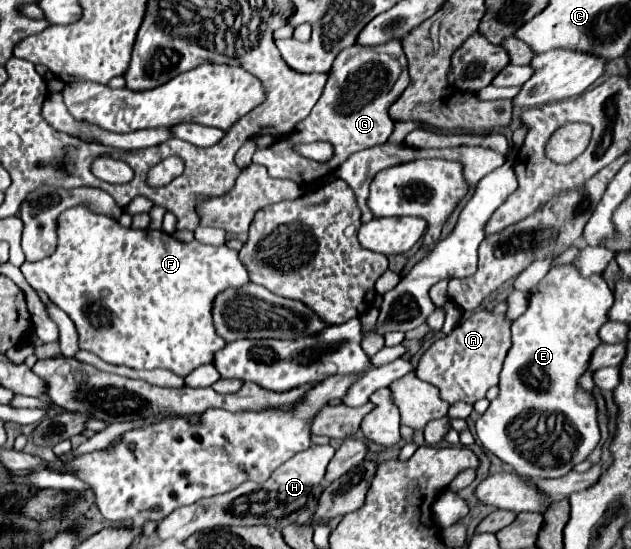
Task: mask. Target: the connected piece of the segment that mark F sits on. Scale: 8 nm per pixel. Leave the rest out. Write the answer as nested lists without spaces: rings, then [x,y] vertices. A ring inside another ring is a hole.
[[[78,204],[68,208],[66,212],[60,214],[58,218],[58,248],[52,256],[38,260],[38,262],[24,262],[20,268],[26,276],[26,280],[30,282],[30,286],[38,292],[44,292],[48,296],[50,302],[54,302],[60,310],[64,310],[72,322],[78,328],[80,334],[80,348],[94,352],[96,356],[100,356],[102,360],[106,360],[108,364],[120,364],[136,370],[152,370],[152,368],[166,368],[172,370],[178,376],[186,376],[190,374],[194,368],[202,366],[202,364],[210,364],[214,358],[214,352],[218,352],[220,348],[224,348],[226,340],[222,340],[214,326],[212,326],[212,302],[216,298],[216,294],[220,294],[222,290],[230,288],[230,286],[242,286],[246,282],[250,282],[248,272],[244,268],[244,264],[238,258],[236,250],[230,250],[228,246],[208,246],[208,244],[200,244],[198,240],[192,242],[180,242],[174,236],[162,232],[162,230],[134,230],[134,228],[124,228],[118,224],[118,220],[98,214],[94,210],[90,210],[90,206],[86,204]]]

